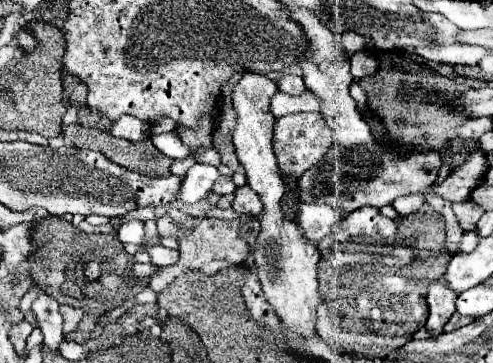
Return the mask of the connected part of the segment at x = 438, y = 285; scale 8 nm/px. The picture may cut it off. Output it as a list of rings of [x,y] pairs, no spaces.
[[[439,276],[433,280],[427,288],[427,306],[429,306],[429,318],[427,318],[427,330],[431,334],[441,334],[445,322],[455,312],[455,300],[457,292],[453,292],[445,280],[445,276]]]

